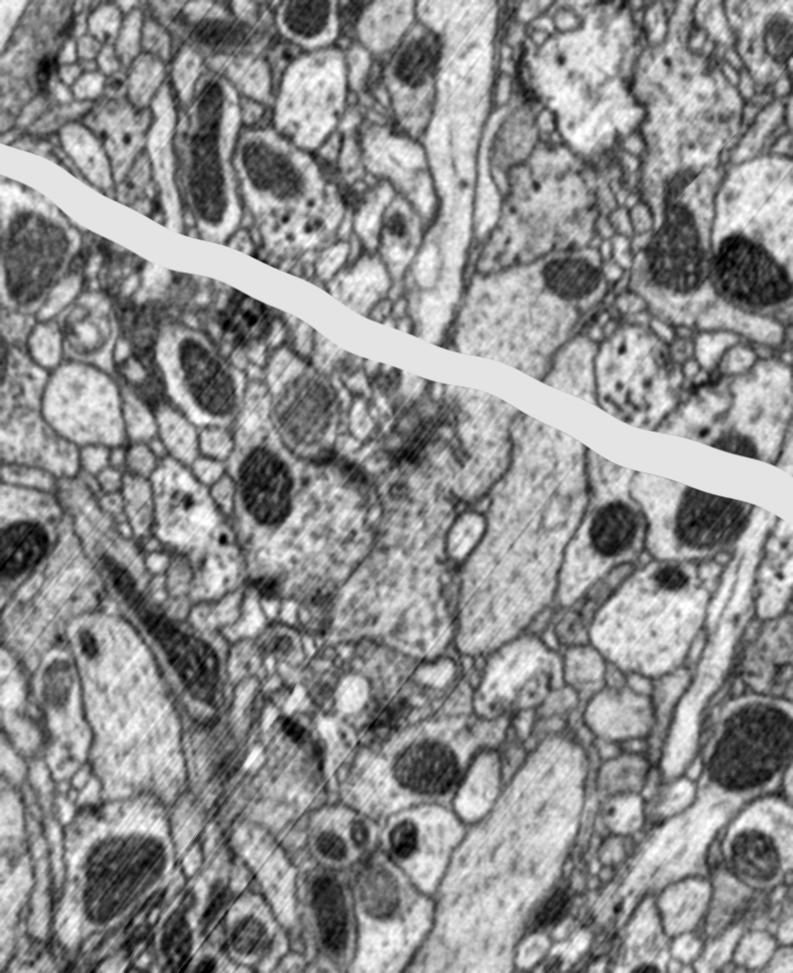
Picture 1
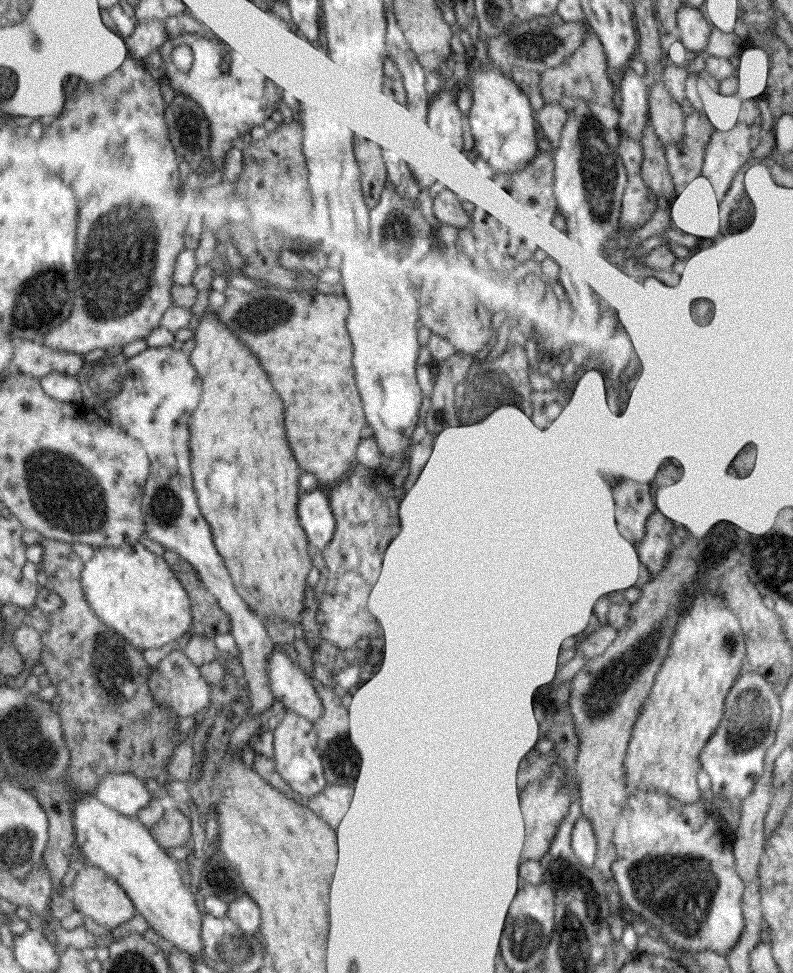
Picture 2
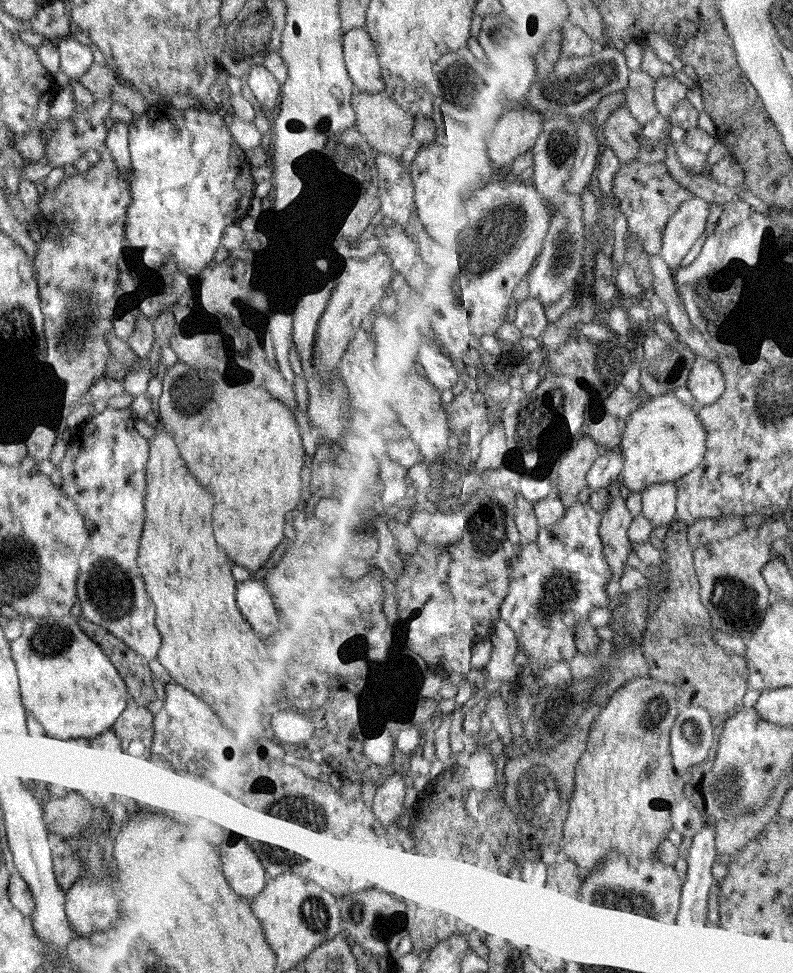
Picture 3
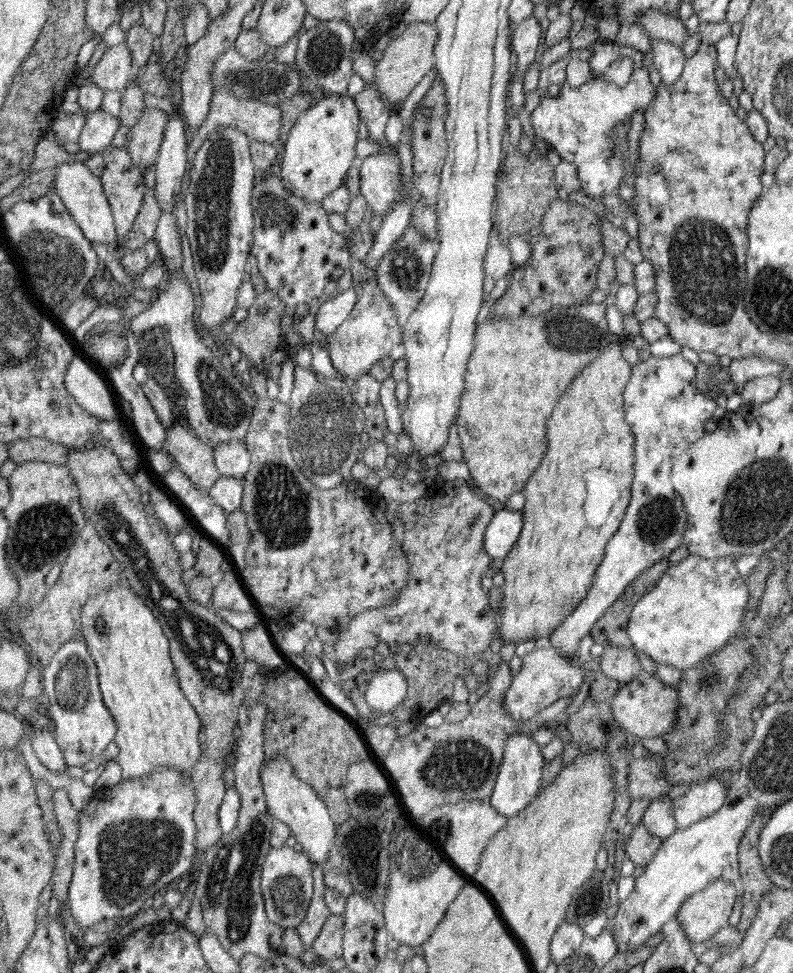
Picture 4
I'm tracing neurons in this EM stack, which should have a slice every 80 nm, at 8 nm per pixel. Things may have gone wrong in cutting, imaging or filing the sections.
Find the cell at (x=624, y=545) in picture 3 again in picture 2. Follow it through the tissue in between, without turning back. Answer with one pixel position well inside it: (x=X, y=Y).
(x=654, y=551)

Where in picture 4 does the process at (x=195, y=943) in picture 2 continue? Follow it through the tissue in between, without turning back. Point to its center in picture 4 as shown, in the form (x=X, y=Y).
(x=781, y=760)

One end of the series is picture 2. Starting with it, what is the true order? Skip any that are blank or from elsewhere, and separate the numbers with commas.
2, 4, 1, 3

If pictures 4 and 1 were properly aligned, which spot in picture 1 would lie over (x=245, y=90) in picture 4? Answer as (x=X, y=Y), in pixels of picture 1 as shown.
(x=234, y=47)

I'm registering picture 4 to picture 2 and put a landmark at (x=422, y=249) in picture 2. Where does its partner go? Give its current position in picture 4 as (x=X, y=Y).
(x=380, y=270)

